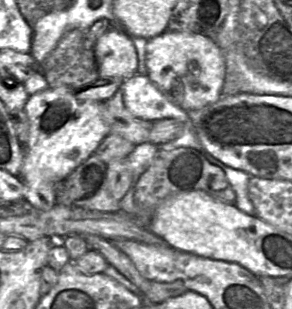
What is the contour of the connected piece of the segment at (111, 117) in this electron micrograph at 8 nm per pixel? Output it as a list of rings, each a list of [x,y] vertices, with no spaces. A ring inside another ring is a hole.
[[[121,90],[103,102],[103,117],[110,128],[110,133],[127,139],[134,145],[149,142],[153,121],[135,117],[125,106]]]

